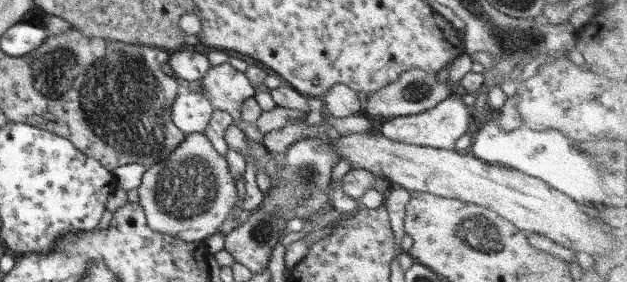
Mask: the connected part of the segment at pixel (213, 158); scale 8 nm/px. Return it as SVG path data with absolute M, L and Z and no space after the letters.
M188 134L184 142L176 147L164 161L150 167L143 174L139 186L139 203L144 209L148 226L156 232L169 234L188 242L204 241L224 224L224 220L233 212L234 205L239 201L237 181L234 180L225 156L213 148L204 134Z

